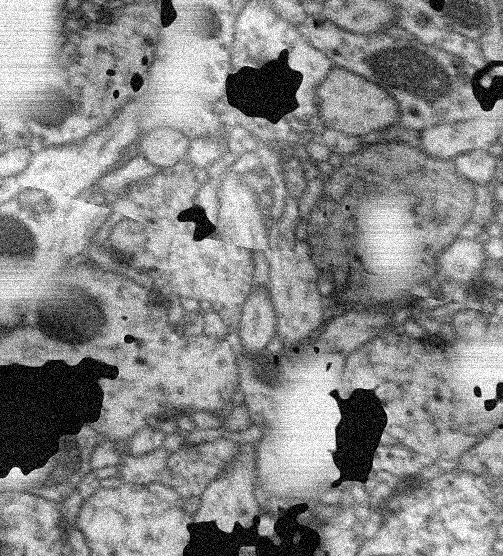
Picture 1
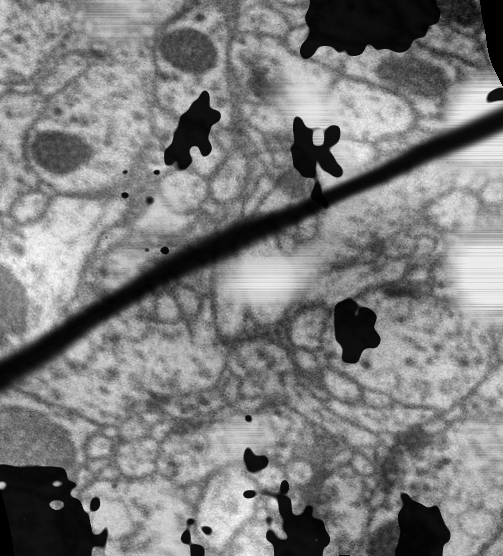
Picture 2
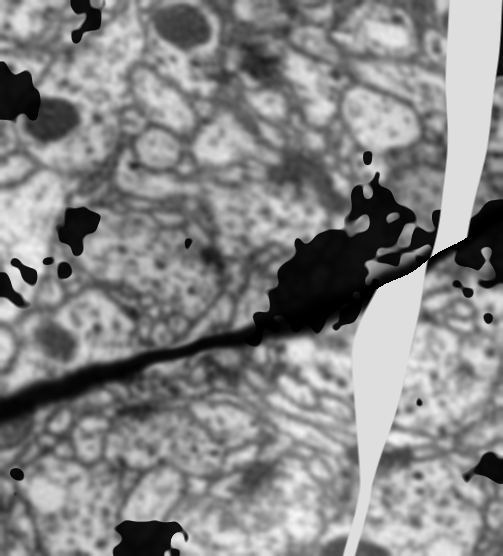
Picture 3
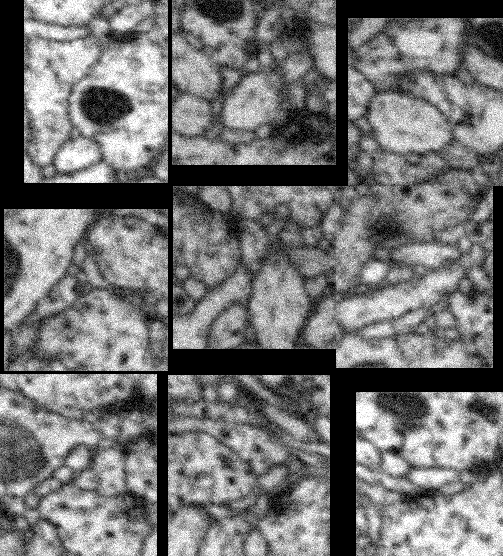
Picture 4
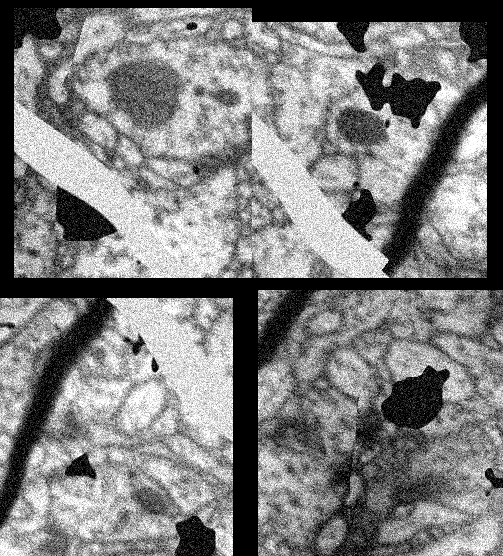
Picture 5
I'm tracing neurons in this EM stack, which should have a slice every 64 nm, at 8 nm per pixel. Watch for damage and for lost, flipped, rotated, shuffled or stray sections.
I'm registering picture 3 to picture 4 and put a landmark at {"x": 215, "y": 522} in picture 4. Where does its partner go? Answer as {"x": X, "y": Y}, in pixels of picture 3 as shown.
{"x": 181, "y": 492}

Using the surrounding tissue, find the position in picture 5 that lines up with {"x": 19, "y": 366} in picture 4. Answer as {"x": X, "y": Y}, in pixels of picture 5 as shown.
{"x": 0, "y": 386}

